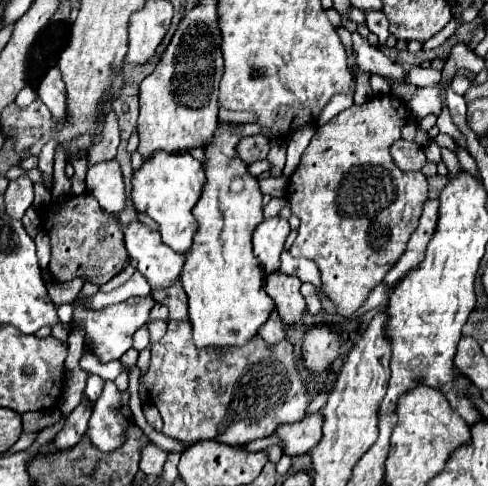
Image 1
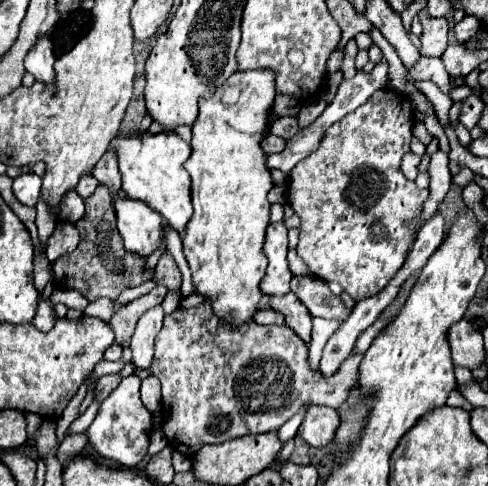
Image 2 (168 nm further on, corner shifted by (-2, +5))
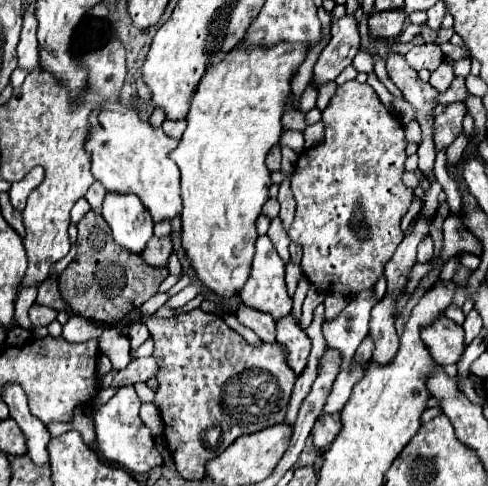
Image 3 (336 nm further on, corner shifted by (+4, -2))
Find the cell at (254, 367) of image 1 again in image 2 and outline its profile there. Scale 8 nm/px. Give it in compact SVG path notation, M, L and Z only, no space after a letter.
M208 304L194 308L176 308L164 318L164 326L156 336L156 354L152 374L162 384L164 404L164 436L170 446L184 456L194 456L204 444L222 444L246 434L264 434L278 430L304 404L340 408L356 384L362 354L352 354L342 364L340 372L328 380L308 366L308 346L288 326L260 326L254 320L242 326L232 326L212 312Z

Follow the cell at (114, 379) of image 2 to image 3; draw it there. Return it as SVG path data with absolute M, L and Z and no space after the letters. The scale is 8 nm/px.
M144 357L144 359L134 359L130 365L122 371L116 371L112 379L112 387L122 387L122 385L134 385L138 381L148 381L154 377L158 371L158 359L154 357Z

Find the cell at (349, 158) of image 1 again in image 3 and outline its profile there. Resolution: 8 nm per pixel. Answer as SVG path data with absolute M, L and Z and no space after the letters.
M346 81L340 85L322 111L324 139L300 153L294 175L292 193L296 199L294 223L288 229L288 237L302 245L302 271L312 285L326 293L342 293L354 297L358 291L368 291L382 277L382 267L396 251L404 233L400 221L412 203L412 189L402 183L406 161L406 137L400 119L378 99L376 91L368 83Z

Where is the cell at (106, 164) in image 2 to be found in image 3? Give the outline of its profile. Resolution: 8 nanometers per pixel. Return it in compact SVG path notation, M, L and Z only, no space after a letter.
M94 181L92 187L90 187L88 193L86 193L86 199L88 199L88 203L92 205L94 211L100 211L100 207L102 207L102 199L104 199L104 197L106 197L106 189L102 187L102 183Z

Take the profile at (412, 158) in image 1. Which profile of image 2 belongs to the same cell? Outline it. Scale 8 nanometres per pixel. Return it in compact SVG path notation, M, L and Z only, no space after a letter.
M408 152L402 160L402 172L408 180L414 180L418 174L418 164L420 164L420 156L416 156L414 152Z

